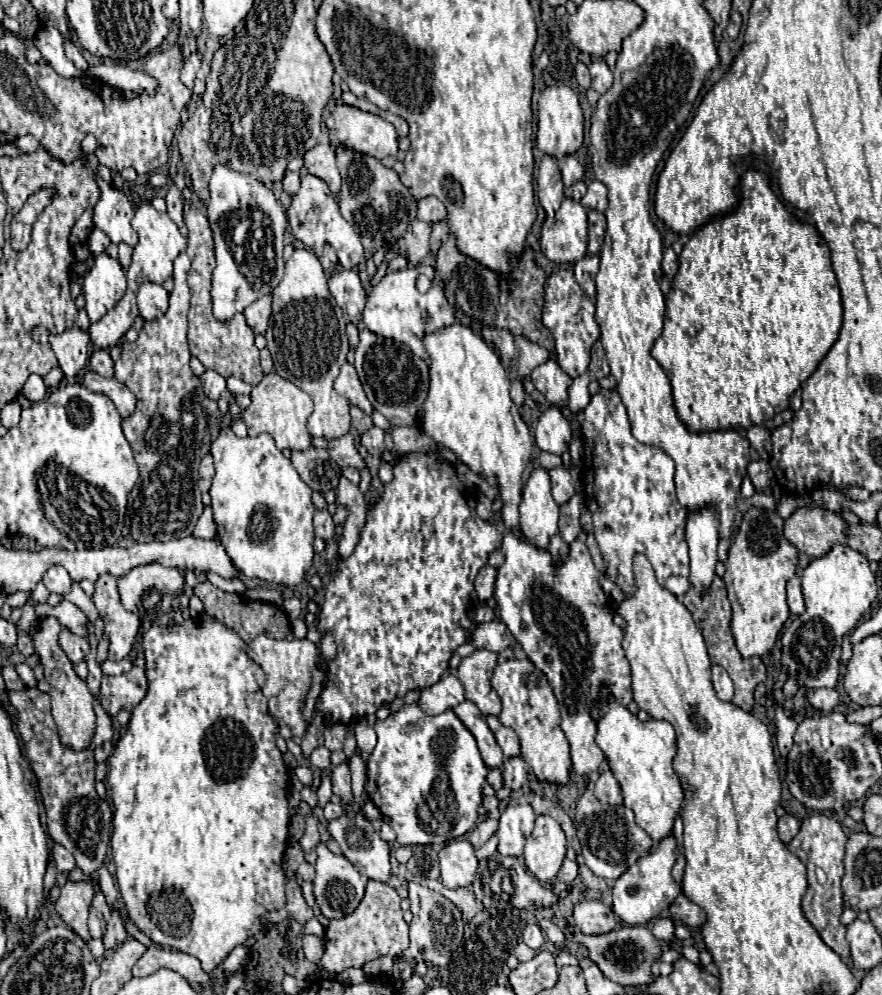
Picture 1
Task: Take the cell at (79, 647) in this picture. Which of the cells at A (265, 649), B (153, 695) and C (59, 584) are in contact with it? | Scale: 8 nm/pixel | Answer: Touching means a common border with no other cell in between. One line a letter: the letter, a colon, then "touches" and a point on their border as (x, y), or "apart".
A: apart
B: apart
C: apart

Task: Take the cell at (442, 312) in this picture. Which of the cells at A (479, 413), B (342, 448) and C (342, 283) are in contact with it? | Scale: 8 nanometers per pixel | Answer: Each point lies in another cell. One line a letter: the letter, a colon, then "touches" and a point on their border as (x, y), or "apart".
A: touches (434, 332)
B: apart
C: touches (363, 308)

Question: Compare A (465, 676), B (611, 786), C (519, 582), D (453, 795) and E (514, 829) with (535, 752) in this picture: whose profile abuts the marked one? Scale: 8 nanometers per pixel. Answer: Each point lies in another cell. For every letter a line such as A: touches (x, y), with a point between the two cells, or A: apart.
A: touches (495, 688)
B: apart
C: touches (557, 704)
D: apart
E: apart

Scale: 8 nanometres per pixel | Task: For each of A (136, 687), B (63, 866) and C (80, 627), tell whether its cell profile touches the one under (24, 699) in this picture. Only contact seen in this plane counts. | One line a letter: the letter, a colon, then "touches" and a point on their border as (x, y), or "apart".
A: apart
B: touches (68, 851)
C: apart

